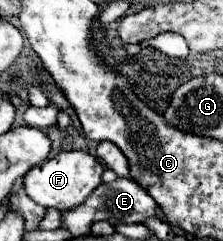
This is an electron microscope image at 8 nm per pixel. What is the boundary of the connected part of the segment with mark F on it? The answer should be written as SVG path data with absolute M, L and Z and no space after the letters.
M62 151L56 157L48 159L46 163L40 163L38 167L32 167L24 175L24 189L30 199L34 199L42 207L52 207L60 211L68 211L78 207L88 199L88 195L102 183L102 171L104 165L92 157L88 151Z

